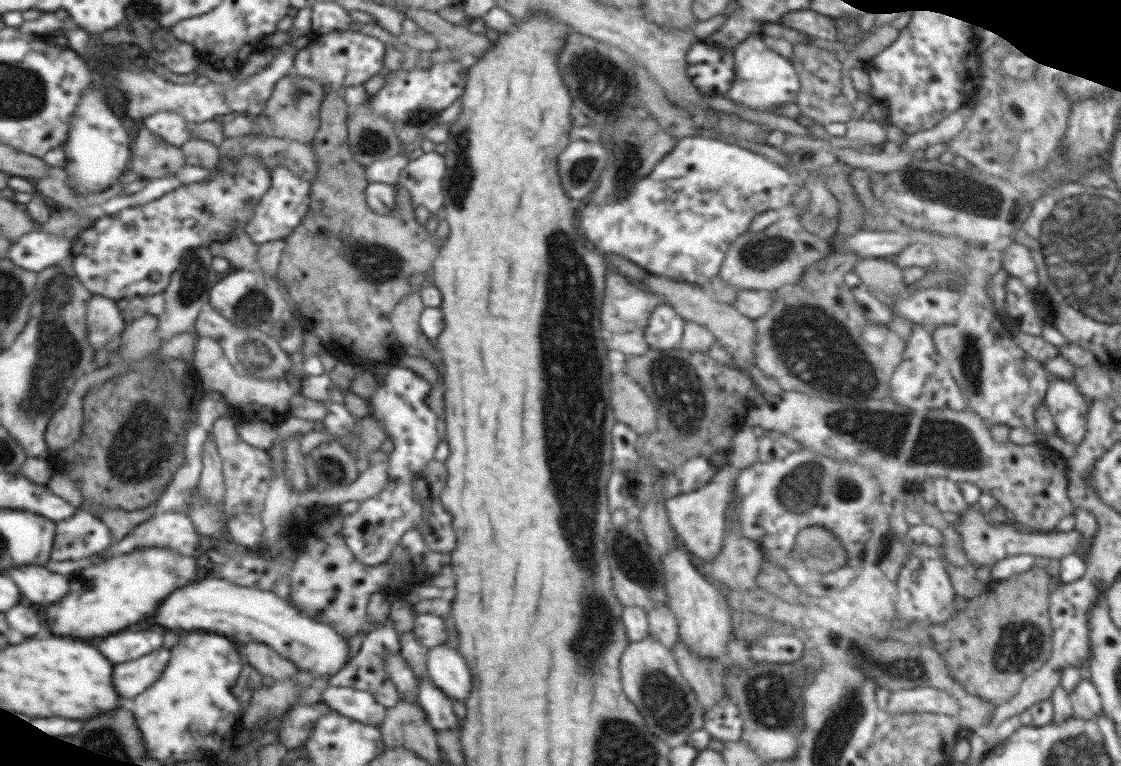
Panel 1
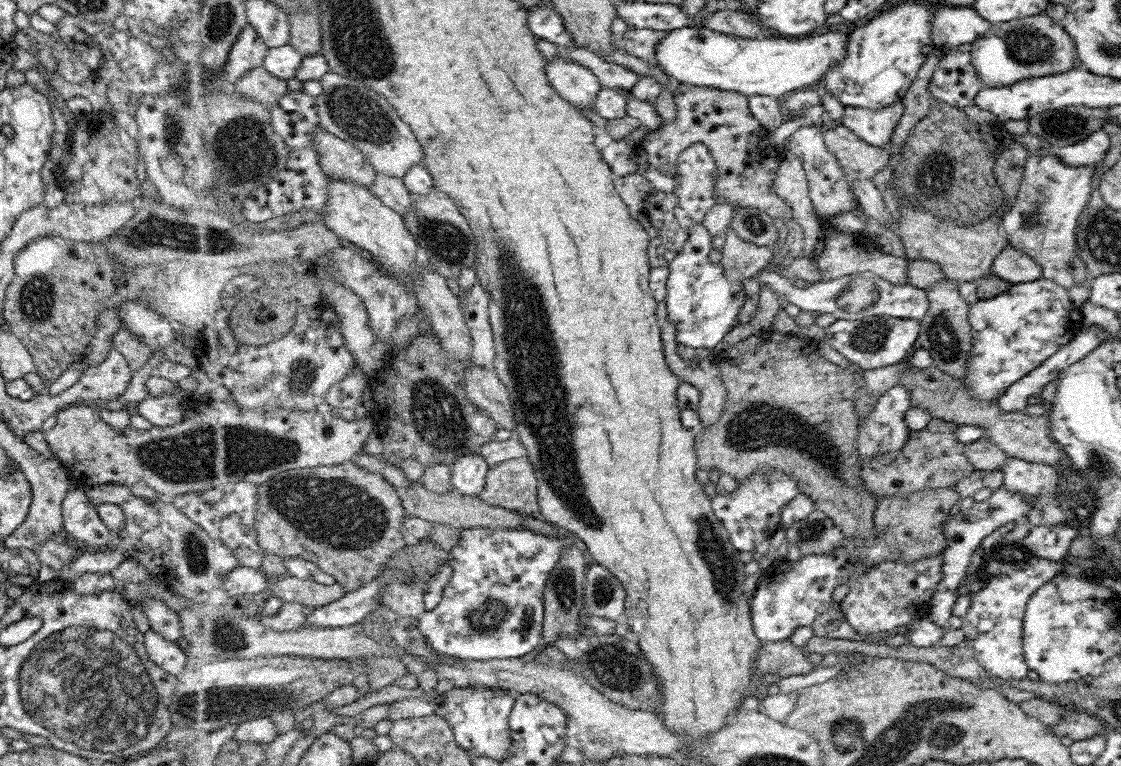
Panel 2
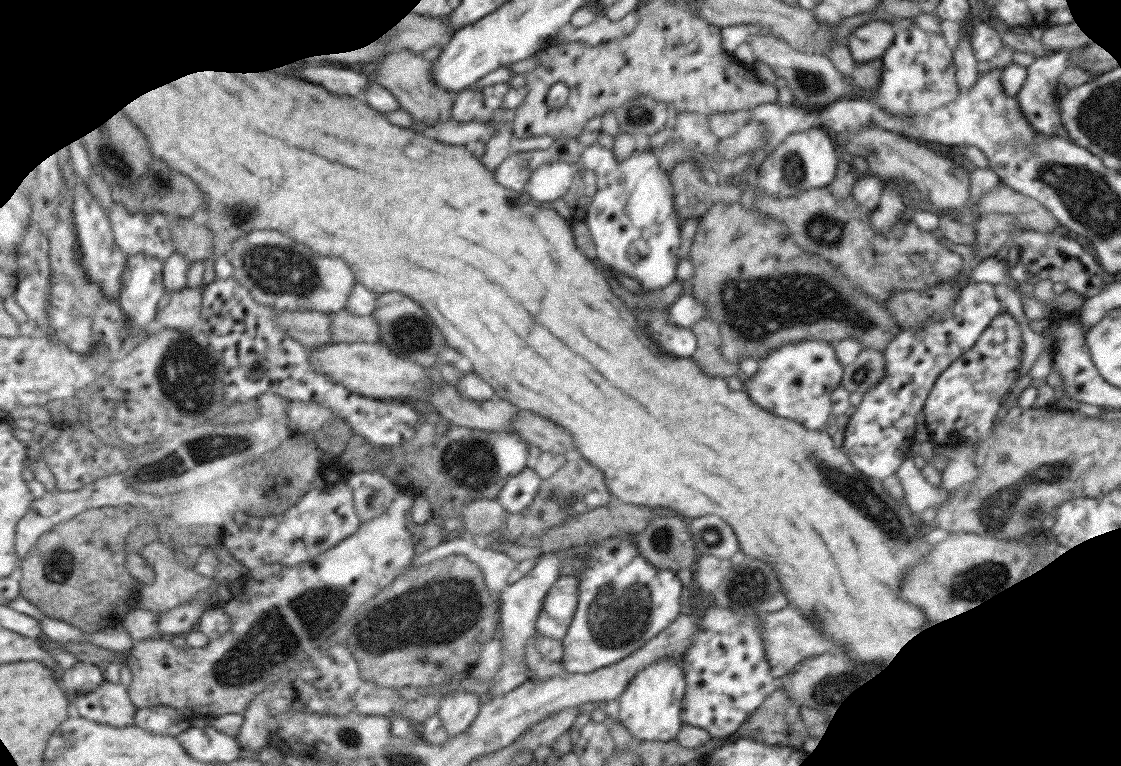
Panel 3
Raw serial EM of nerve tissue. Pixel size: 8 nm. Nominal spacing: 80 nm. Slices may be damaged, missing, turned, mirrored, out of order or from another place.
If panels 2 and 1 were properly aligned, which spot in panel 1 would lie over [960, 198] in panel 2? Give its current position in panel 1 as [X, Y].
[122, 413]

